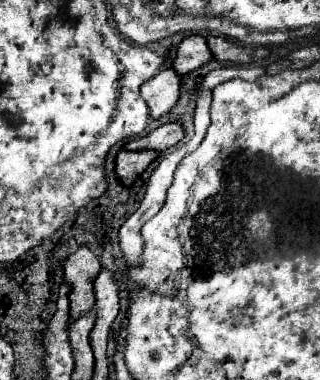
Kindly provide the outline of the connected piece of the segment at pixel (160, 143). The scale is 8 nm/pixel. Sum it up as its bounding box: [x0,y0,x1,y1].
[125,124,183,152]

